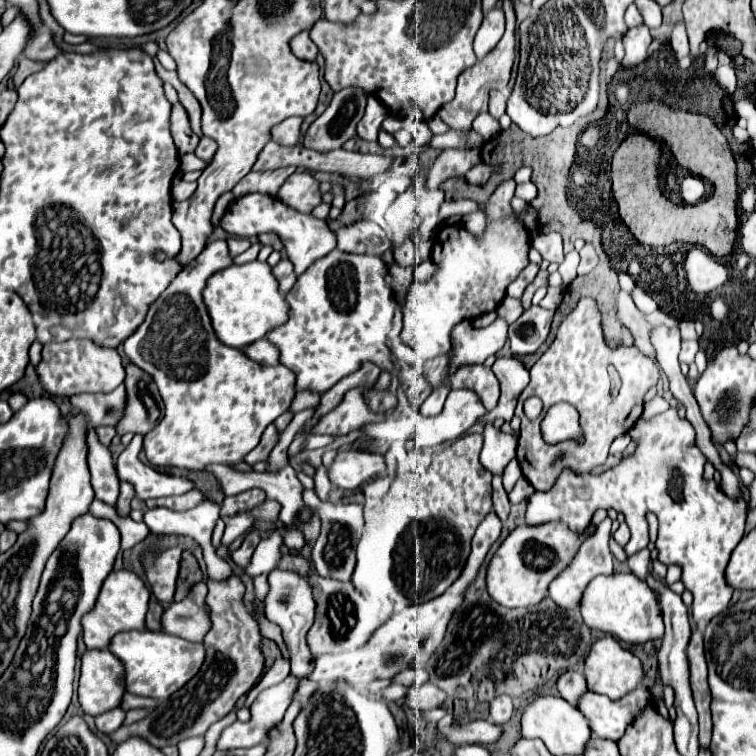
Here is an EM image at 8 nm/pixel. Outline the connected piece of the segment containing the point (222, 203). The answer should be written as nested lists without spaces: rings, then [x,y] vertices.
[[[231,191],[224,193],[217,200],[217,203],[215,205],[214,212],[212,215],[212,223],[215,227],[219,225],[220,218],[225,213],[226,209],[228,209],[228,205],[230,205],[232,201],[235,201],[235,197]]]

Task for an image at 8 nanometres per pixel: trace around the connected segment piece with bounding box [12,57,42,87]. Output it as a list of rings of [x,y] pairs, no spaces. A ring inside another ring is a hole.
[[[22,57],[20,59],[20,63],[18,63],[18,69],[16,69],[16,73],[14,73],[14,87],[18,87],[18,83],[20,81],[24,81],[28,75],[32,75],[32,73],[36,73],[36,71],[40,71],[42,69],[42,63],[36,63],[36,61],[32,61],[32,59],[26,59],[26,57]]]

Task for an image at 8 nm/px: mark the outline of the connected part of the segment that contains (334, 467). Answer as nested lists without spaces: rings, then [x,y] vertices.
[[[340,451],[328,467],[328,477],[334,487],[354,491],[372,477],[384,475],[386,463],[382,455],[366,451]]]

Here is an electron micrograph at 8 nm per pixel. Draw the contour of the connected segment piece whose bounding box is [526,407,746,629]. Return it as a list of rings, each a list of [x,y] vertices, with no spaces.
[[[670,407],[648,421],[640,417],[628,435],[636,441],[636,451],[616,467],[600,475],[578,475],[572,469],[564,469],[552,489],[534,491],[528,497],[526,525],[564,521],[572,533],[580,533],[590,525],[596,509],[614,509],[624,515],[632,531],[626,553],[634,555],[649,543],[646,513],[654,513],[660,523],[656,539],[658,561],[682,567],[682,583],[694,597],[692,617],[698,629],[704,629],[712,617],[730,605],[734,589],[726,585],[724,571],[732,549],[744,535],[744,501],[728,497],[716,481],[704,479],[706,457],[696,447],[694,427],[678,417],[677,408]]]

